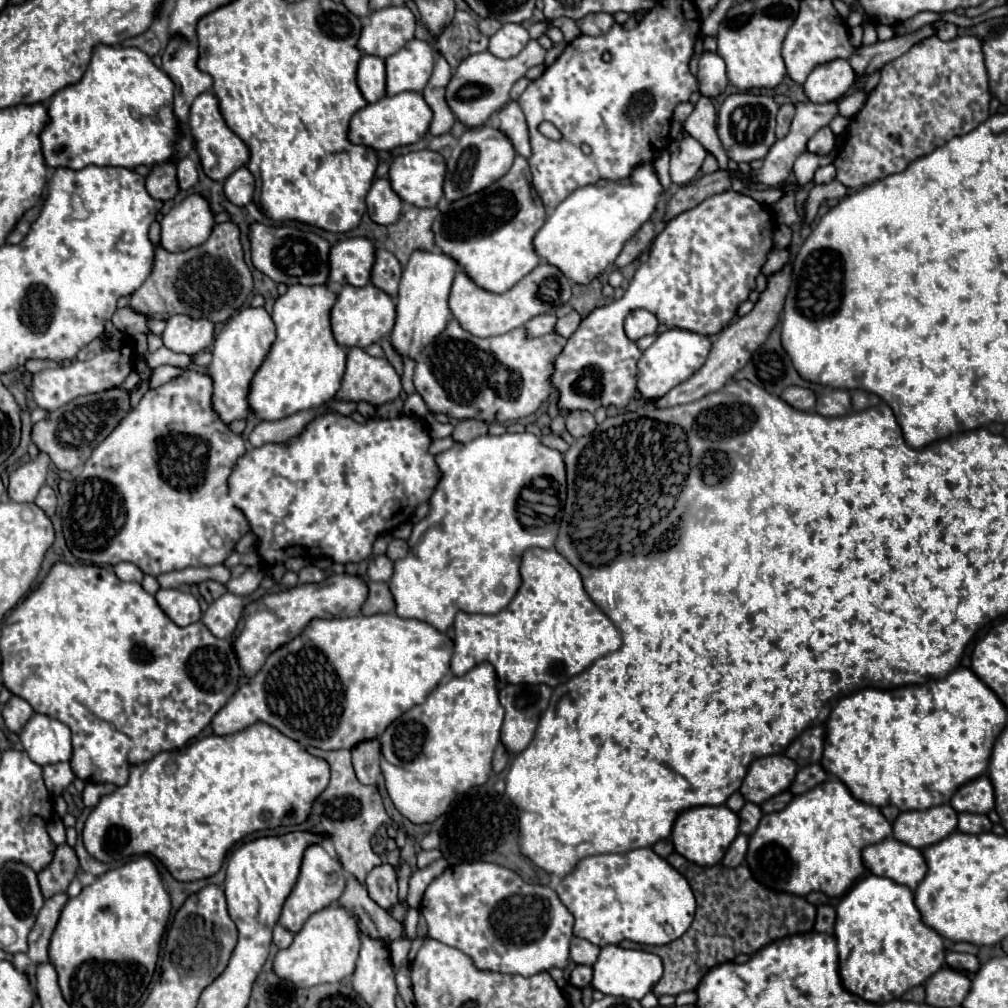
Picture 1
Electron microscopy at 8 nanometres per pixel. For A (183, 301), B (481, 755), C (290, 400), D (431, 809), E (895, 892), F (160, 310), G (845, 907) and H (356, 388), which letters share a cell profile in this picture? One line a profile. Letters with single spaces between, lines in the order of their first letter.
A F
B D
C
E G
H

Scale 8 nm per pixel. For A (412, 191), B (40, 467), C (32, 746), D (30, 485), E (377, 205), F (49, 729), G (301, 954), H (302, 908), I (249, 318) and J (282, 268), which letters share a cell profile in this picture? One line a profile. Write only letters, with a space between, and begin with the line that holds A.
A
B D
C F
E
G
H
I
J

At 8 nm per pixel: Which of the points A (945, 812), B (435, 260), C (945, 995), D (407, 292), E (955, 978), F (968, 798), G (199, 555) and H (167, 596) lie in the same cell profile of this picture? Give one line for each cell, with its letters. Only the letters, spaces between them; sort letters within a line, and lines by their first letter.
A
B D
C E
F
G
H

